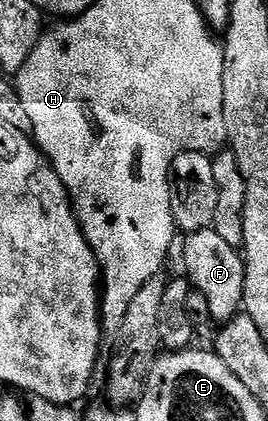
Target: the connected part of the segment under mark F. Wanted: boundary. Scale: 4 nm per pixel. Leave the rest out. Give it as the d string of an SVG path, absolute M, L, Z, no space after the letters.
M203 229L189 233L184 240L184 269L191 288L206 295L210 303L212 321L223 323L231 321L241 312L244 303L244 259L237 246L226 243L215 229Z

